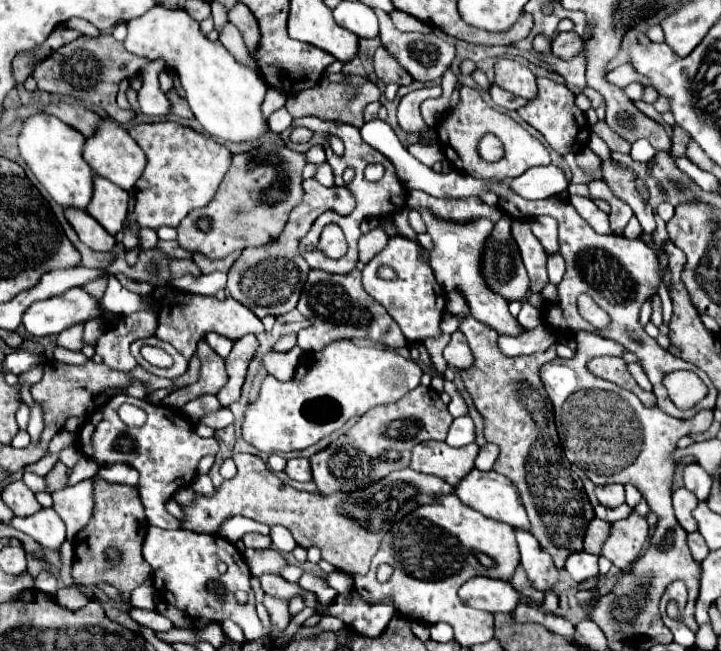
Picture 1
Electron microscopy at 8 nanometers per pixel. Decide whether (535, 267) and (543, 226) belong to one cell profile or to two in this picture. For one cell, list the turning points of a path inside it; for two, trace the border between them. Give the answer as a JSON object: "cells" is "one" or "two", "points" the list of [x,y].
{"cells":"two","points":[[529,220],[533,235],[537,237],[537,239],[541,242],[541,245],[543,245],[545,251],[548,254]]}

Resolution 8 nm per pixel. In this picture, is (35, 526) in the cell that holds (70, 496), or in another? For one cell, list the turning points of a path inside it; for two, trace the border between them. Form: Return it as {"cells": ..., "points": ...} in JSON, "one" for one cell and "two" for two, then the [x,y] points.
{"cells":"two","points":[[53,506],[53,509],[57,511],[59,517],[61,517],[61,519],[65,522],[66,540]]}

